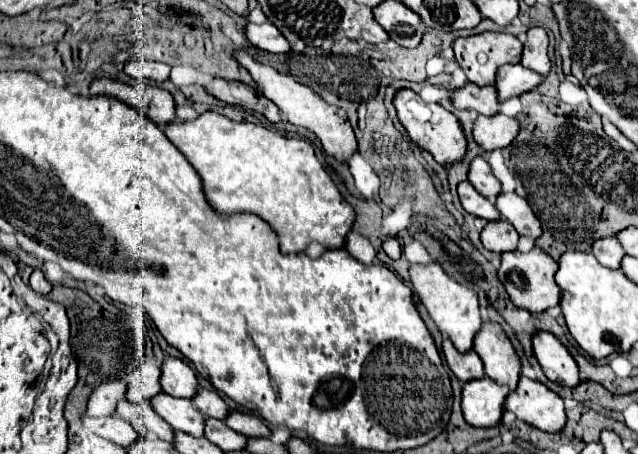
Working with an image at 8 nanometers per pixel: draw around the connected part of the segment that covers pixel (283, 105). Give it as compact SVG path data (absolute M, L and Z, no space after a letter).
M238 52L238 62L252 74L252 78L258 84L258 90L270 98L282 112L282 116L294 124L294 126L302 126L308 128L310 132L314 132L318 136L318 140L322 142L322 148L326 154L334 156L338 162L348 162L356 152L358 152L358 140L354 136L354 130L346 118L346 112L338 106L330 106L326 104L318 94L314 94L308 86L296 82L292 76L280 74L270 66L264 66L260 62L256 62L250 54L246 52Z

